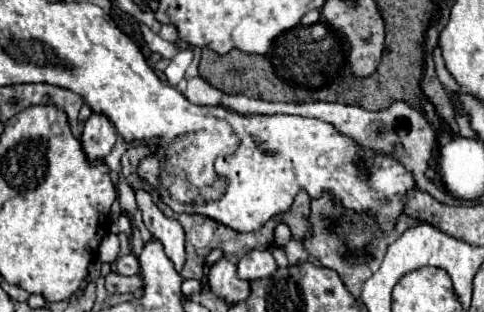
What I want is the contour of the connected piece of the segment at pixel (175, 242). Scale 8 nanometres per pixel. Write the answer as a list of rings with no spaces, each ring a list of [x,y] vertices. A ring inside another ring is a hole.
[[[137,191],[137,205],[143,213],[143,221],[149,233],[163,245],[165,255],[173,261],[177,273],[181,273],[185,265],[185,233],[179,221],[167,219],[157,205],[153,203],[151,195],[145,191]]]

